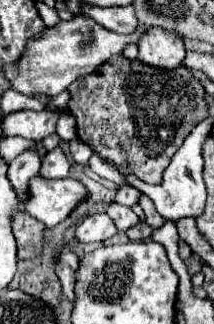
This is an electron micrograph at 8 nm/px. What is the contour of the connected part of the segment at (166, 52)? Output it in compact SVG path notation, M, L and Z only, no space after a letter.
M152 27L138 45L138 61L156 69L174 69L186 55L184 43L160 27Z

